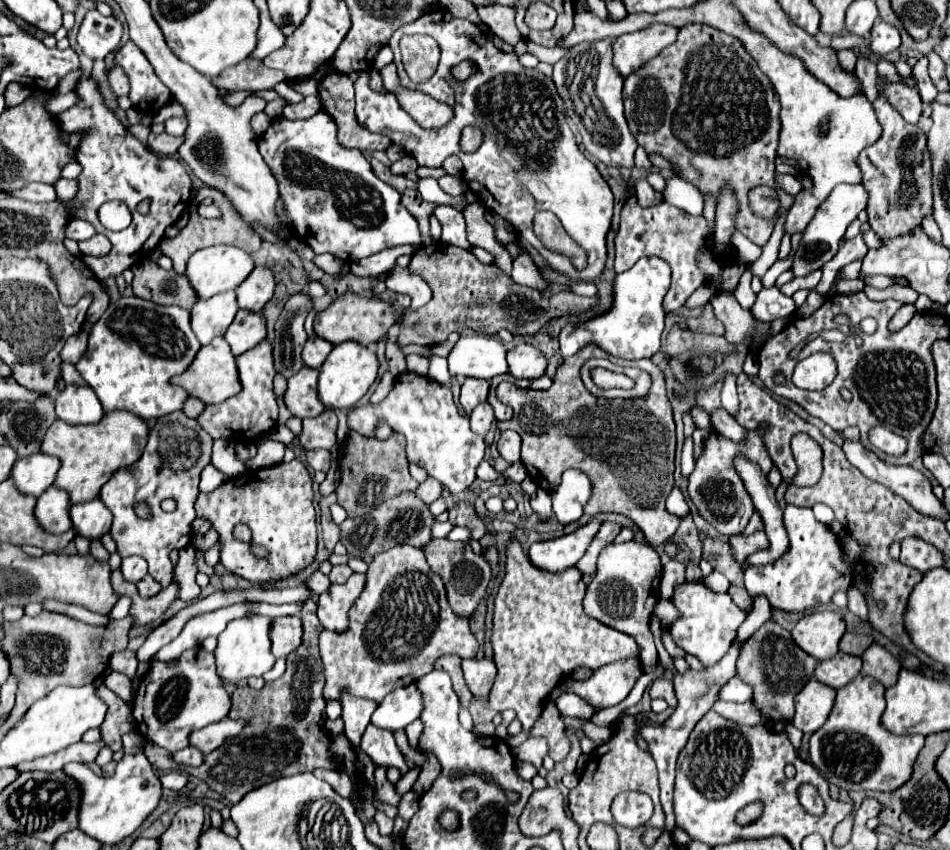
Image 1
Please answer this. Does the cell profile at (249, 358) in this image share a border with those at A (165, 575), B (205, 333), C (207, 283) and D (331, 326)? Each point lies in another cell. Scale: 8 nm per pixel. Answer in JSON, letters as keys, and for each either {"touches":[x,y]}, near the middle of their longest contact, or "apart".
{"A":{"touches":[204,429]},"B":"apart","C":"apart","D":"apart"}

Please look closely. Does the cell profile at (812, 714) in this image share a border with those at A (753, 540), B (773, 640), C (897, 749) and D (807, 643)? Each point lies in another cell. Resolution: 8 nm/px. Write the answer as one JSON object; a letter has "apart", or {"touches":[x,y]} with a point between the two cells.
{"A":"apart","B":{"touches":[797,694]},"C":{"touches":[829,713]},"D":"apart"}

